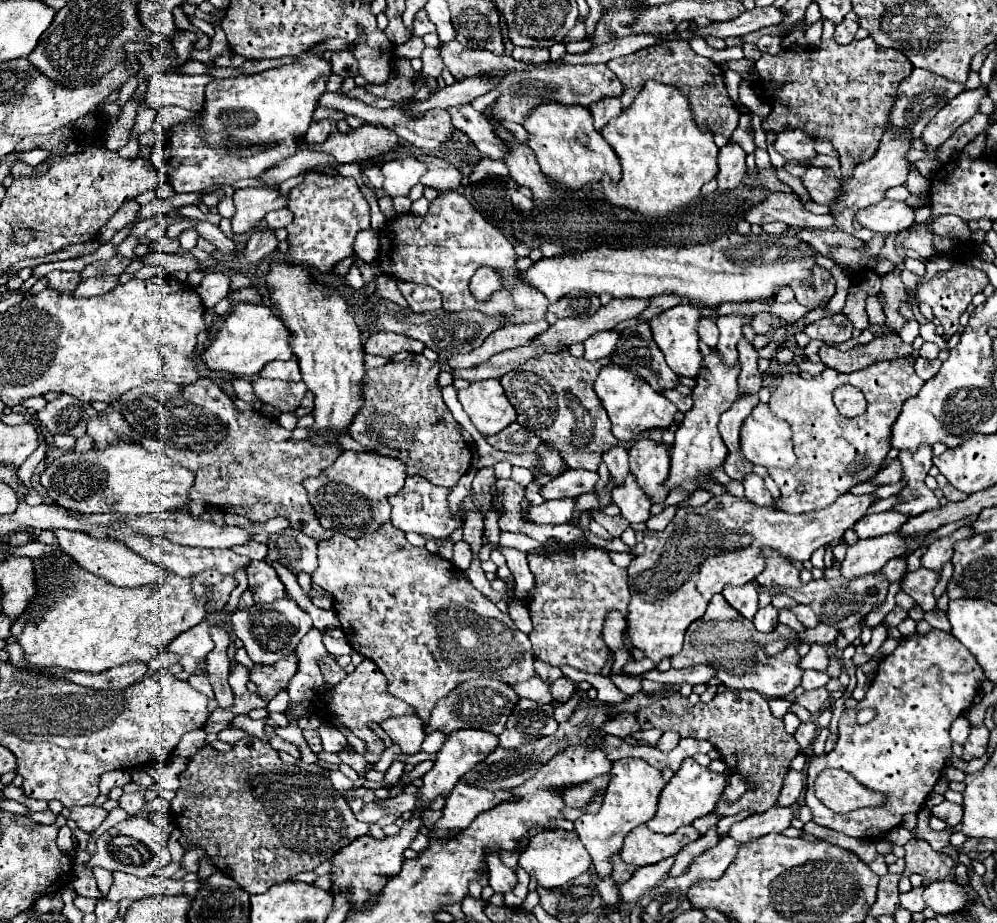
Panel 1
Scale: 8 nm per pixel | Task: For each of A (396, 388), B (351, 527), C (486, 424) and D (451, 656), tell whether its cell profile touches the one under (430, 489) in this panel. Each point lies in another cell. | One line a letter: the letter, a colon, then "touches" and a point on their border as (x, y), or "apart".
A: touches (429, 481)
B: touches (394, 494)
C: apart
D: touches (396, 527)

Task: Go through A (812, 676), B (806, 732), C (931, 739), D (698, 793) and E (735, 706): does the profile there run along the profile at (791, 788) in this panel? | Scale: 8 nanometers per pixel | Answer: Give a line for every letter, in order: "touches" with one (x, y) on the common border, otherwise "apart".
A: apart
B: apart
C: touches (805, 781)
D: apart
E: touches (782, 786)

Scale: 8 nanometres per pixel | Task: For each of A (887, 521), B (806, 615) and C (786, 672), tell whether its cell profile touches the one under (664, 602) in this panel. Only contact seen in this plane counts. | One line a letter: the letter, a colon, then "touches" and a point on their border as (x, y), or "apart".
A: touches (858, 520)
B: apart
C: touches (695, 621)

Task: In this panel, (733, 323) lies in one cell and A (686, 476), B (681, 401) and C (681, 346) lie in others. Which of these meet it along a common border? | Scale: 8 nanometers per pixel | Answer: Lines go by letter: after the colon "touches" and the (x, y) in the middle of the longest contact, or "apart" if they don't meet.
A: touches (723, 359)
B: apart
C: apart

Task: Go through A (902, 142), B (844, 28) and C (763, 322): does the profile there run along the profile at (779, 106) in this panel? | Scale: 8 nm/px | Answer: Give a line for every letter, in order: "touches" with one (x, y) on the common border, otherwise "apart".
A: touches (865, 159)
B: touches (841, 43)
C: apart

